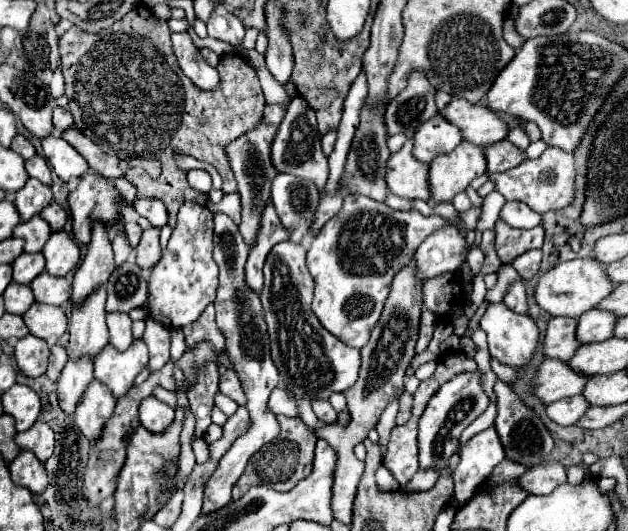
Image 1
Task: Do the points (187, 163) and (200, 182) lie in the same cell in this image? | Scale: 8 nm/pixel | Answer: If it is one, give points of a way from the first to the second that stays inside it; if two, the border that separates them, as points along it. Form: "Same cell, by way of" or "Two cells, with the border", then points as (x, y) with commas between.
Two cells, with the border (187, 172), (192, 171), (193, 169), (204, 169), (205, 171), (208, 171), (209, 175), (211, 175), (212, 177), (212, 188)

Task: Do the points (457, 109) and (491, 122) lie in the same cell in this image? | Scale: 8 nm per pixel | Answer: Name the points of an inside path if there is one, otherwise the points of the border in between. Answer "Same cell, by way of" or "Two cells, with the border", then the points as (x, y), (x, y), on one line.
Same cell, by way of (474, 113)

